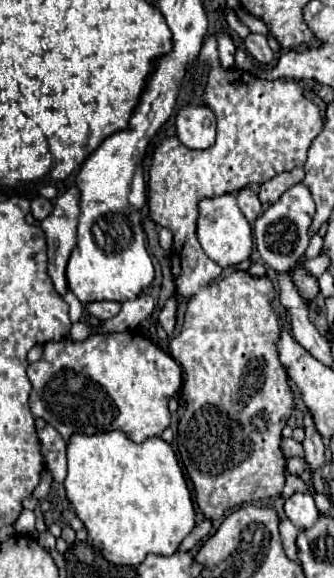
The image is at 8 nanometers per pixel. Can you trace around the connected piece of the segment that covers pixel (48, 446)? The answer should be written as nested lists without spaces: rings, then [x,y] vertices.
[[[51,425],[39,431],[39,439],[41,439],[41,449],[45,455],[47,469],[53,475],[53,479],[61,483],[67,475],[67,445]]]

